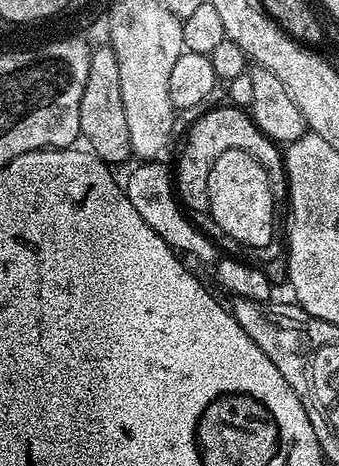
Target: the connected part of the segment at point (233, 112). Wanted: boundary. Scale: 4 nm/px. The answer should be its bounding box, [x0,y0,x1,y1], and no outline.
[175,105,289,216]

